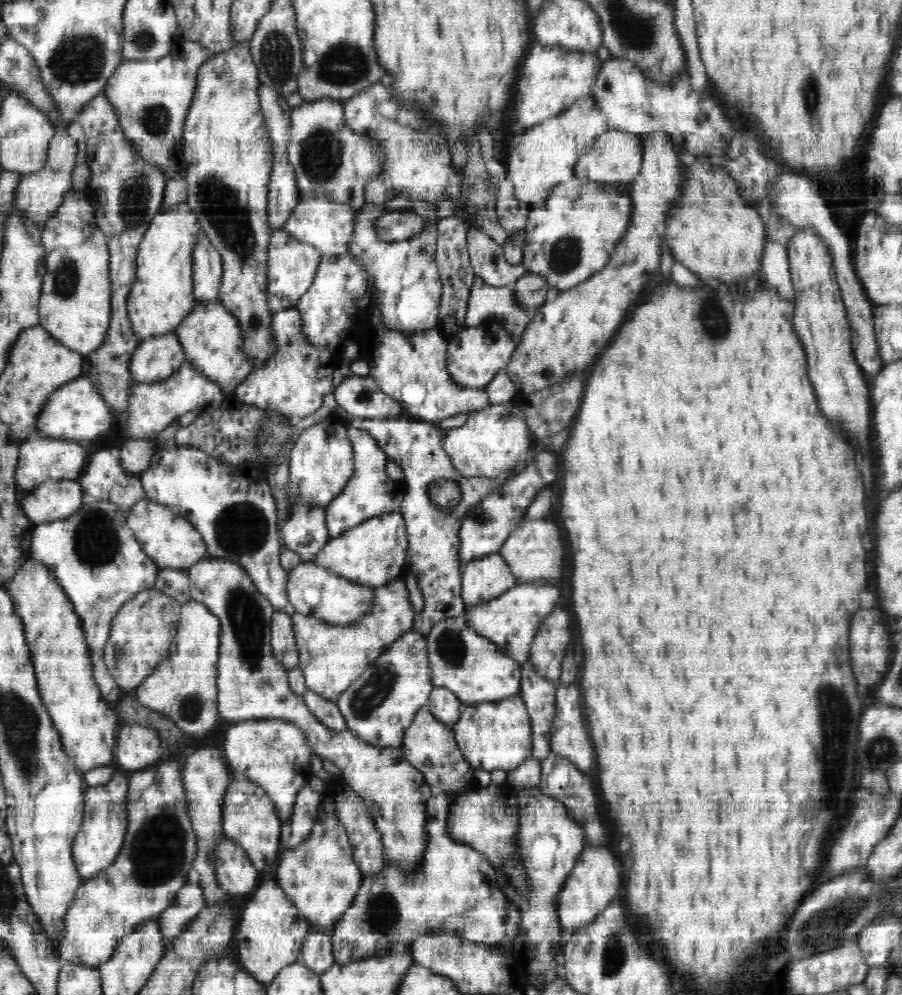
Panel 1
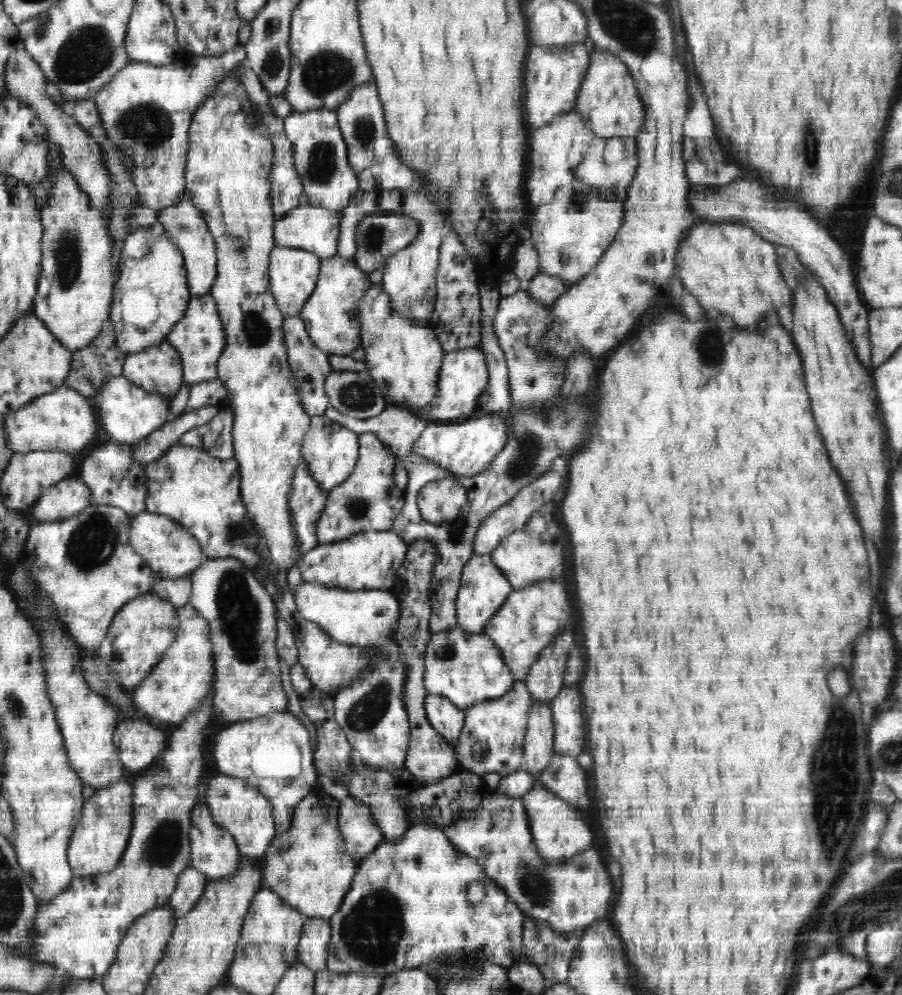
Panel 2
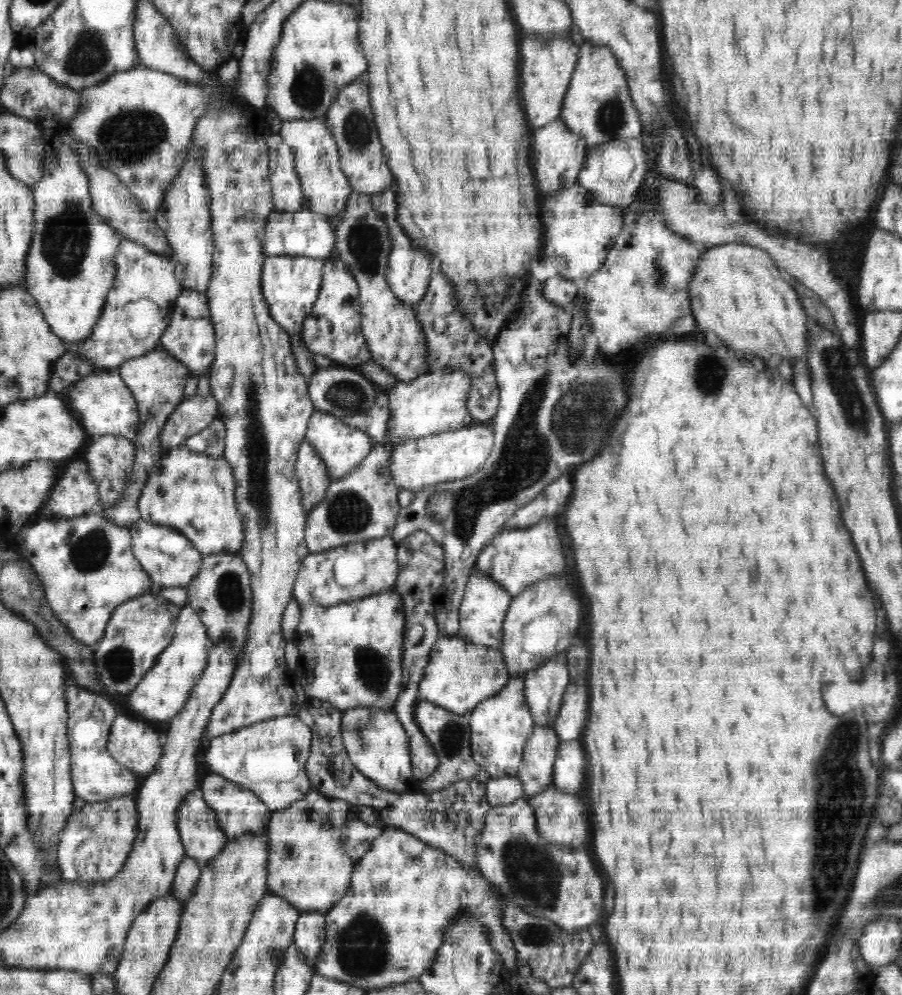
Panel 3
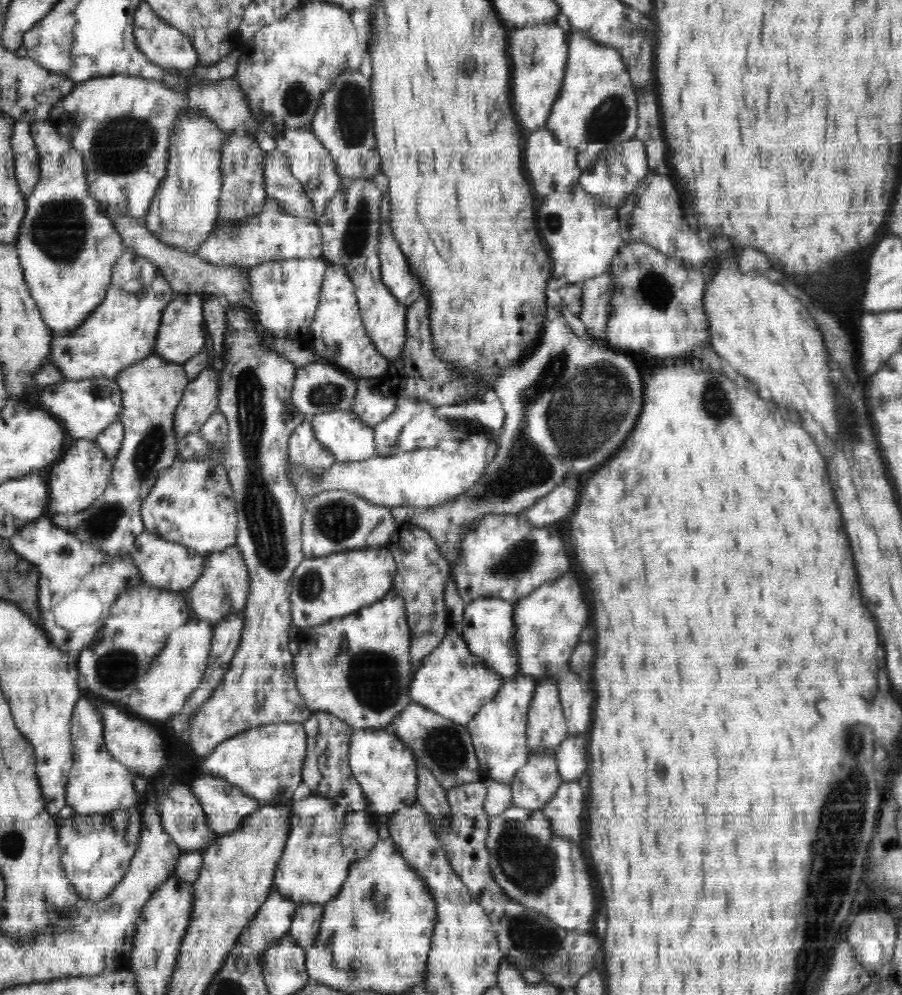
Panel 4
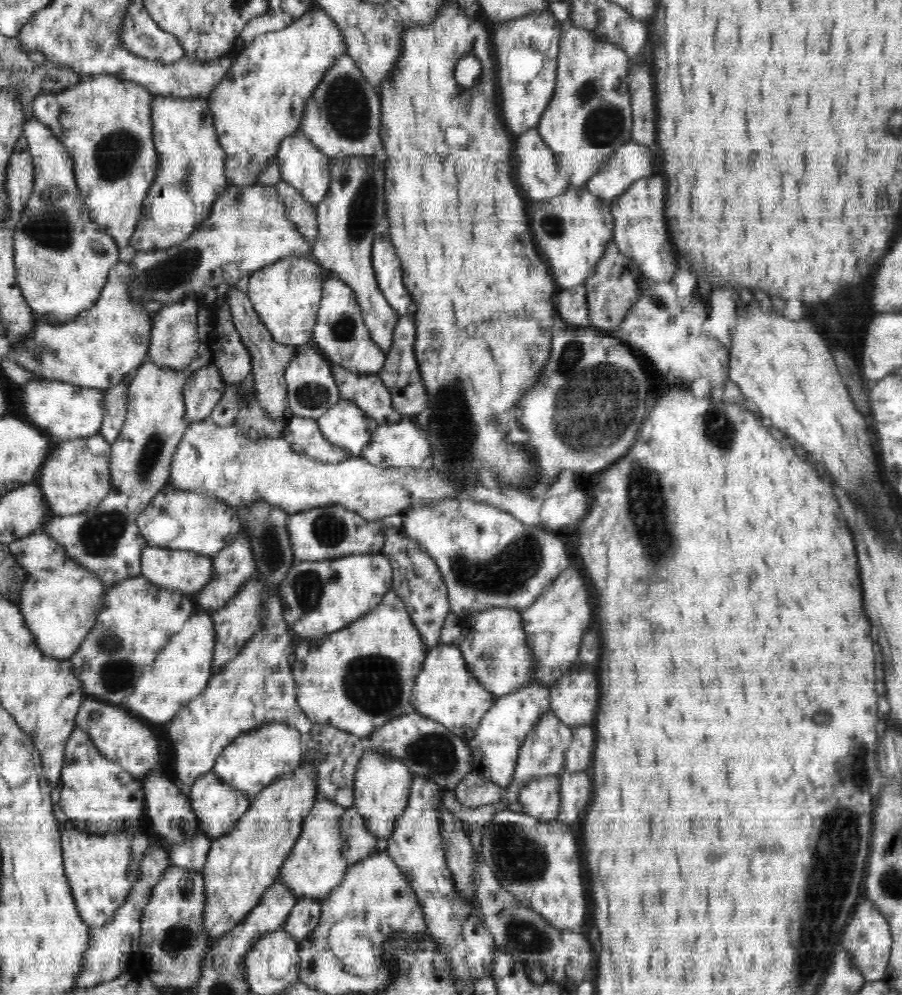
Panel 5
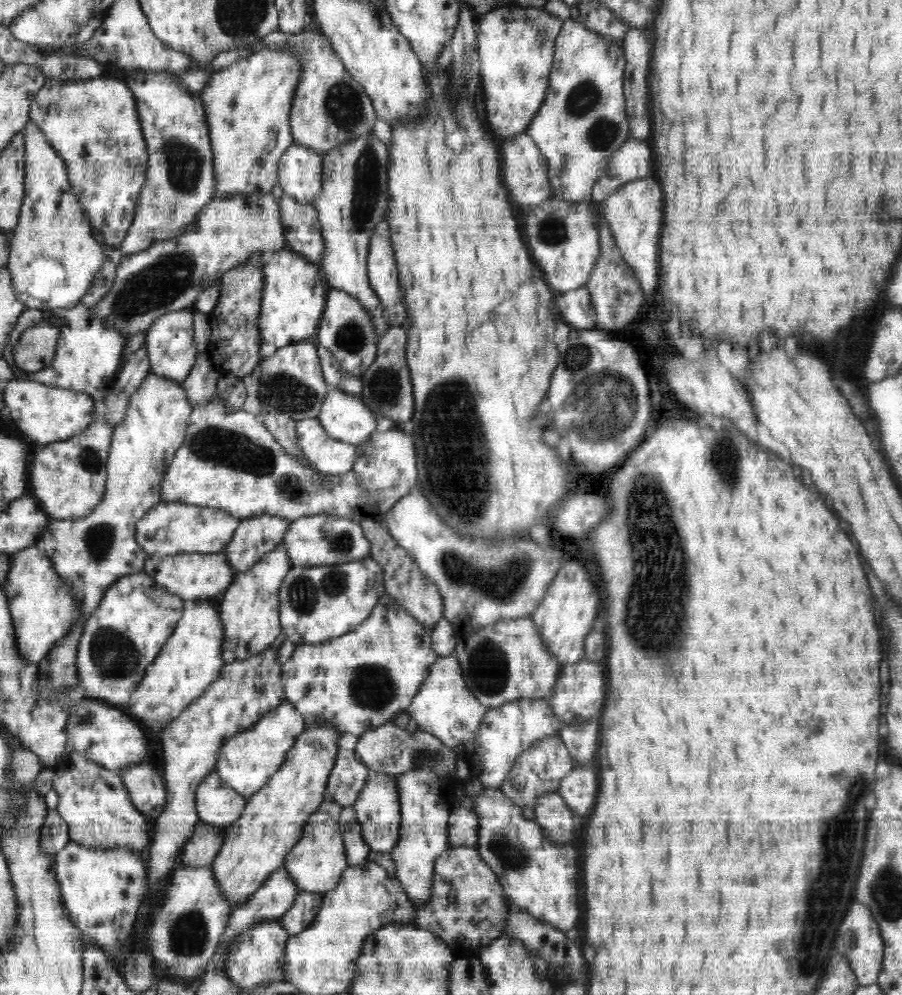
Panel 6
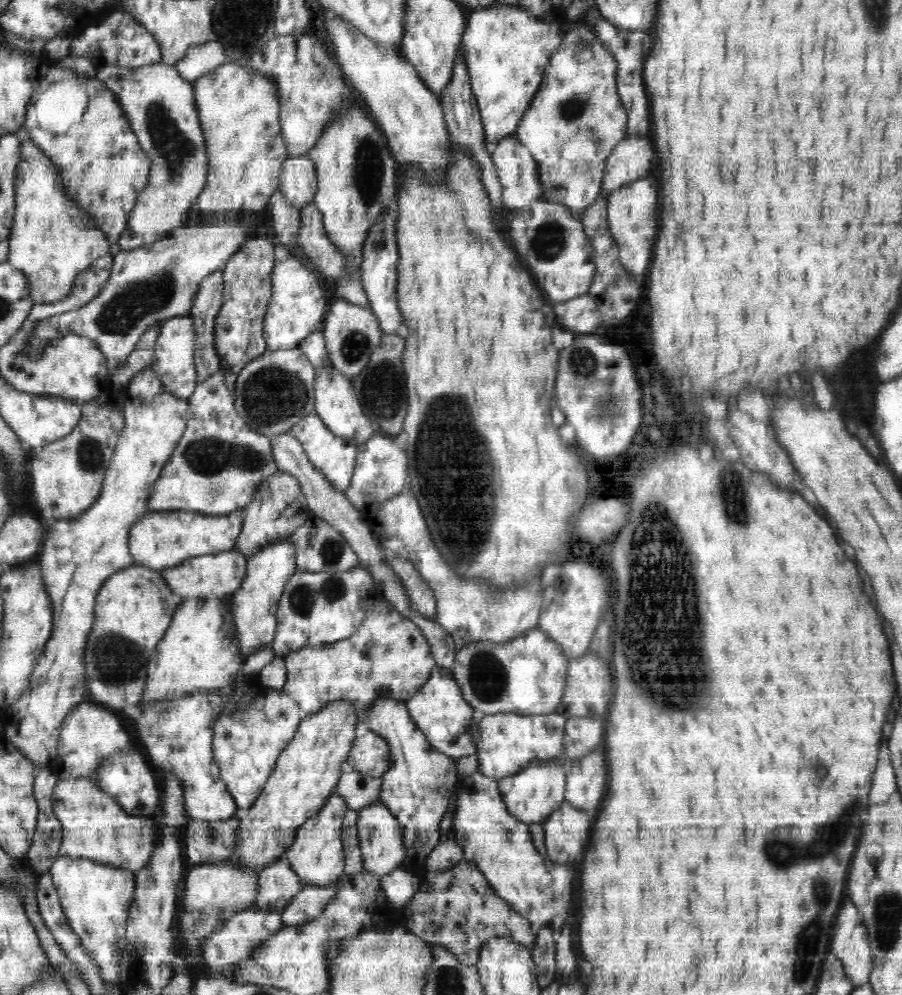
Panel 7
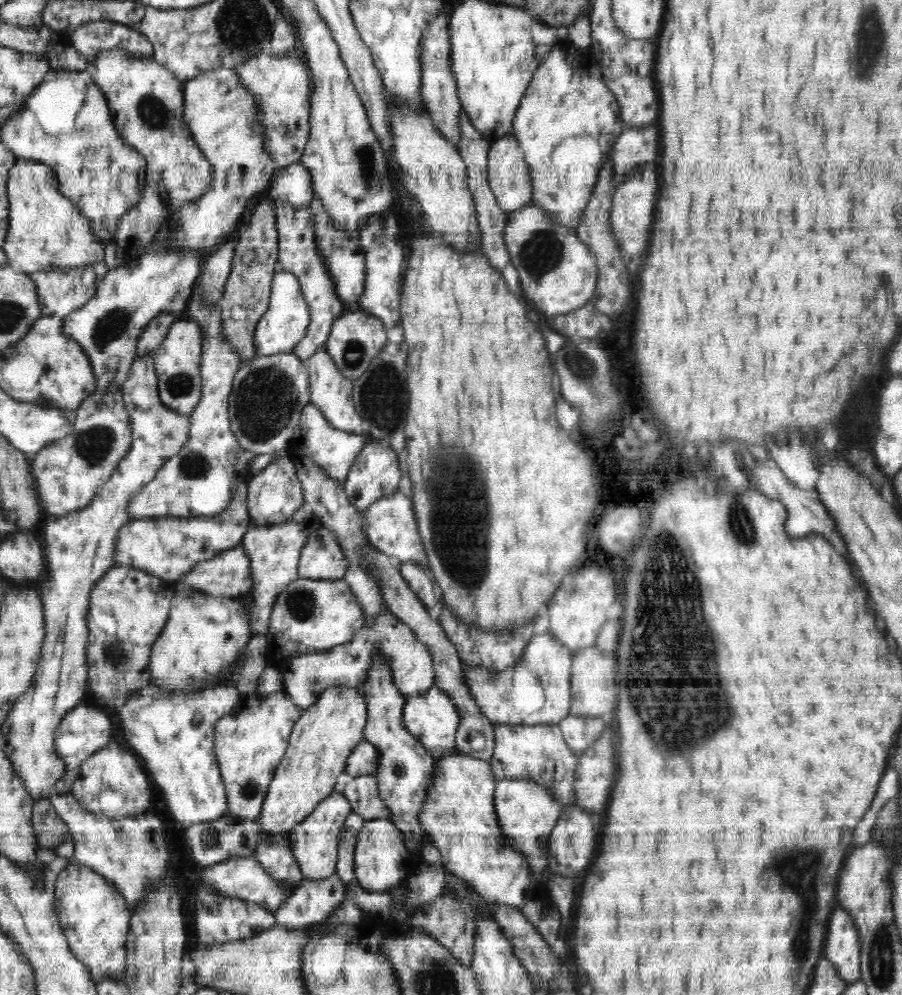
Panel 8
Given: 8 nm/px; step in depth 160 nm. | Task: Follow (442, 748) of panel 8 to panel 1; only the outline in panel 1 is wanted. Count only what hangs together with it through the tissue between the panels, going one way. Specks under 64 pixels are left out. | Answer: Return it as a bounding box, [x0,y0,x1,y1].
[426,613,521,702]

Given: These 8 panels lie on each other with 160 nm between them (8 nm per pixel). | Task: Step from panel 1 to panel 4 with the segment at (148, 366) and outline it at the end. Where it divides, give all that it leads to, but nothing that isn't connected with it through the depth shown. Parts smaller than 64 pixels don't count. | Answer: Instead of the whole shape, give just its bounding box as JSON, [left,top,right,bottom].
[52,354,189,558]

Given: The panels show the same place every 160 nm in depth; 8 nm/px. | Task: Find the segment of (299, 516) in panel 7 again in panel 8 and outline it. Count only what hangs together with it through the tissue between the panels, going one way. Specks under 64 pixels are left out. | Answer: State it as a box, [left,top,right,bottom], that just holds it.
[248,457,305,525]

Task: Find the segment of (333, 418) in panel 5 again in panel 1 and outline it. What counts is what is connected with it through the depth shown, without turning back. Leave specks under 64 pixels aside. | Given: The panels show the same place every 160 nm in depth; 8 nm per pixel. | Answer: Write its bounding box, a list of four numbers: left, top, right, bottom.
[287,416,355,518]

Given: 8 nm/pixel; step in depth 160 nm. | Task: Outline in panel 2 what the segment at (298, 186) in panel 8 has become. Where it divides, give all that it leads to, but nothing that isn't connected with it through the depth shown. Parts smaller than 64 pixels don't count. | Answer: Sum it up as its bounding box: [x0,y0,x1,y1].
[283,109,358,212]

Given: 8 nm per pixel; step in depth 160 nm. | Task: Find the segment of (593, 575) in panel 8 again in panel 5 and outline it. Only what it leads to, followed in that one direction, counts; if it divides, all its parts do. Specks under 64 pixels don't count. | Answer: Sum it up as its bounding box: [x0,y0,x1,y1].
[520,568,592,686]

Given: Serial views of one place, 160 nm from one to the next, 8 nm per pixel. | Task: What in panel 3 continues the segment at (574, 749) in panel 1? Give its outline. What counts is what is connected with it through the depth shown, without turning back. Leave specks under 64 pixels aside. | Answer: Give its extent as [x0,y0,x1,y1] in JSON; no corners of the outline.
[554,686,588,742]

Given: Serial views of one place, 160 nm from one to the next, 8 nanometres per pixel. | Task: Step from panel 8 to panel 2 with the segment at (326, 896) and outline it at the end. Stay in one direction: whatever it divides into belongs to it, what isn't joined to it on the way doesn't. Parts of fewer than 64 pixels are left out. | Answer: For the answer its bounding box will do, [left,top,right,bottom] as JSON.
[298,917,330,972]

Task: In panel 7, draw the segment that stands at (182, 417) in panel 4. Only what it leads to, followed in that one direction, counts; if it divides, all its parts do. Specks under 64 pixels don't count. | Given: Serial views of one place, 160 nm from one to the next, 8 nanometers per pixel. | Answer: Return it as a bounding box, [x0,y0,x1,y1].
[189,270,224,382]

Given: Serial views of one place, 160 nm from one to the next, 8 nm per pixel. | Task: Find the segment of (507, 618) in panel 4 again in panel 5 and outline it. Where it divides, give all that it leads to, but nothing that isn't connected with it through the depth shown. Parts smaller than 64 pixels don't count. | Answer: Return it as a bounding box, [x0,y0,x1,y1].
[459,608,533,698]

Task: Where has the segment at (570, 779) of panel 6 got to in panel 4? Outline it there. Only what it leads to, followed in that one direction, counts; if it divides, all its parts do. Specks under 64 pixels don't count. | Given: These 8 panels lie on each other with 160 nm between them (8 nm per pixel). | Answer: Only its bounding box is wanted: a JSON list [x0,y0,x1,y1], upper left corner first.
[542,781,586,842]

